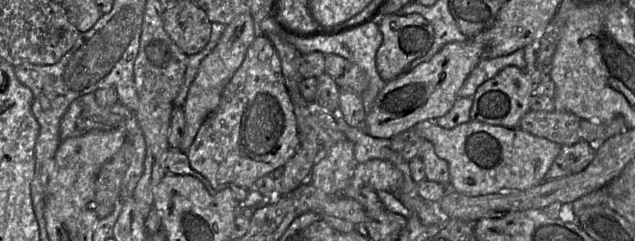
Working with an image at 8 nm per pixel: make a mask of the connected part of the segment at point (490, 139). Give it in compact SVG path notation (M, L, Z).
M433 121L417 123L412 130L430 141L440 159L448 162L450 185L457 192L480 196L511 190L527 190L545 180L562 146L547 138L534 136L519 128L469 121L444 129Z

